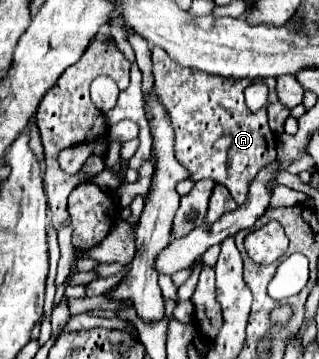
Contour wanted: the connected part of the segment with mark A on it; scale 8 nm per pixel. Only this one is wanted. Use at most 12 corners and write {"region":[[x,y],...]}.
{"region":[[157,46],[177,160],[243,204],[277,156],[251,80],[183,68]]}

